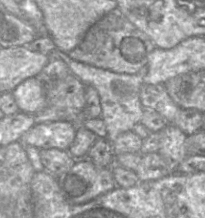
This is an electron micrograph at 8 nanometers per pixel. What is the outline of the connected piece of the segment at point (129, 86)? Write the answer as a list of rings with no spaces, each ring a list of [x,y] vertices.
[[[56,50],[50,56],[64,61],[69,67],[70,73],[76,76],[86,87],[94,87],[100,98],[102,109],[101,118],[107,128],[107,138],[112,143],[121,133],[133,131],[133,127],[141,123],[144,107],[140,101],[140,90],[143,83],[141,74],[121,74],[88,64],[77,62],[67,53]]]

